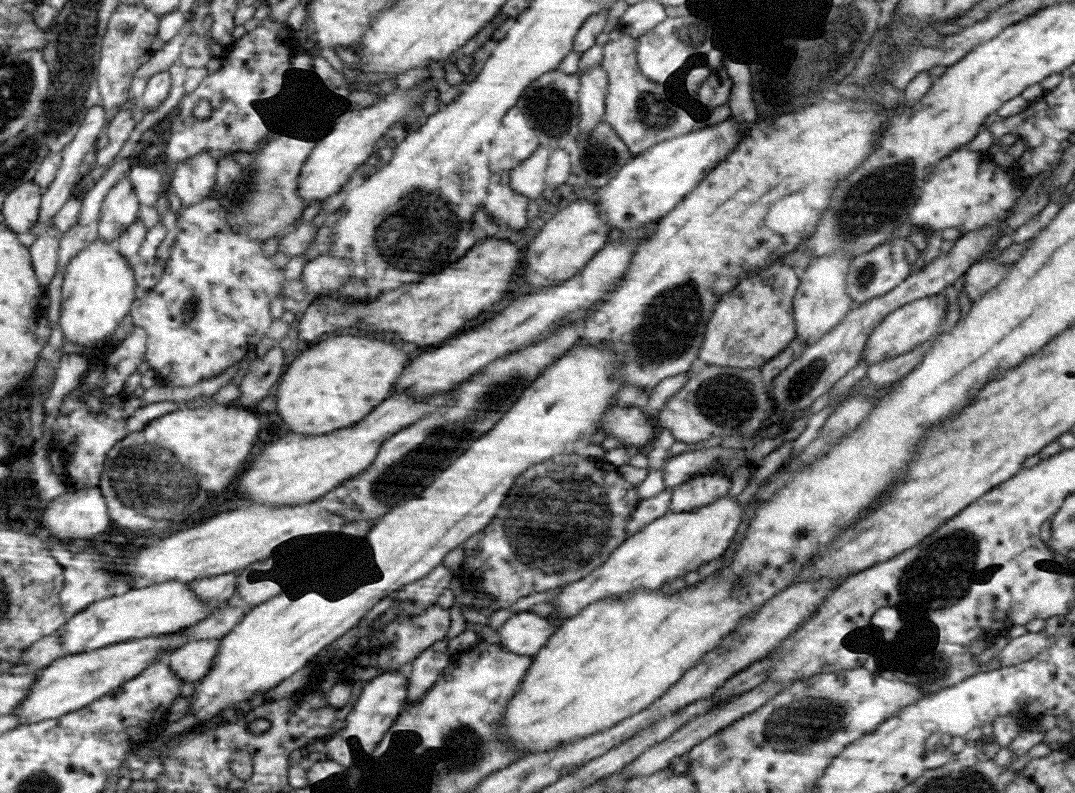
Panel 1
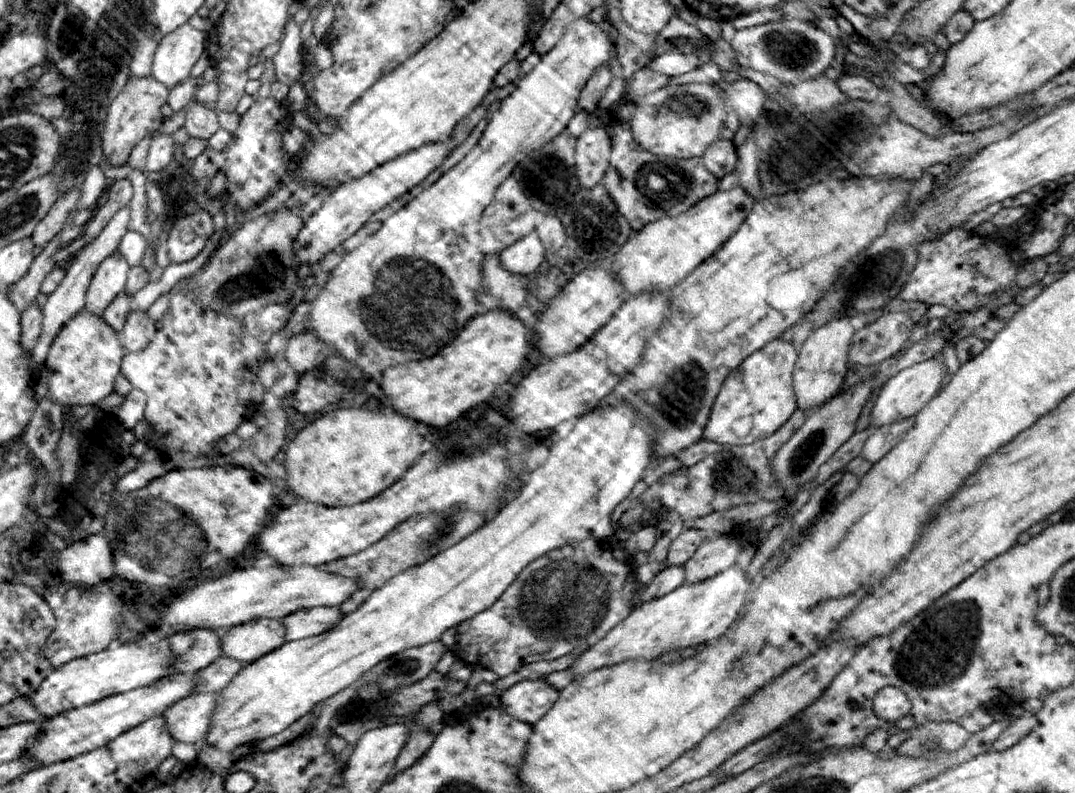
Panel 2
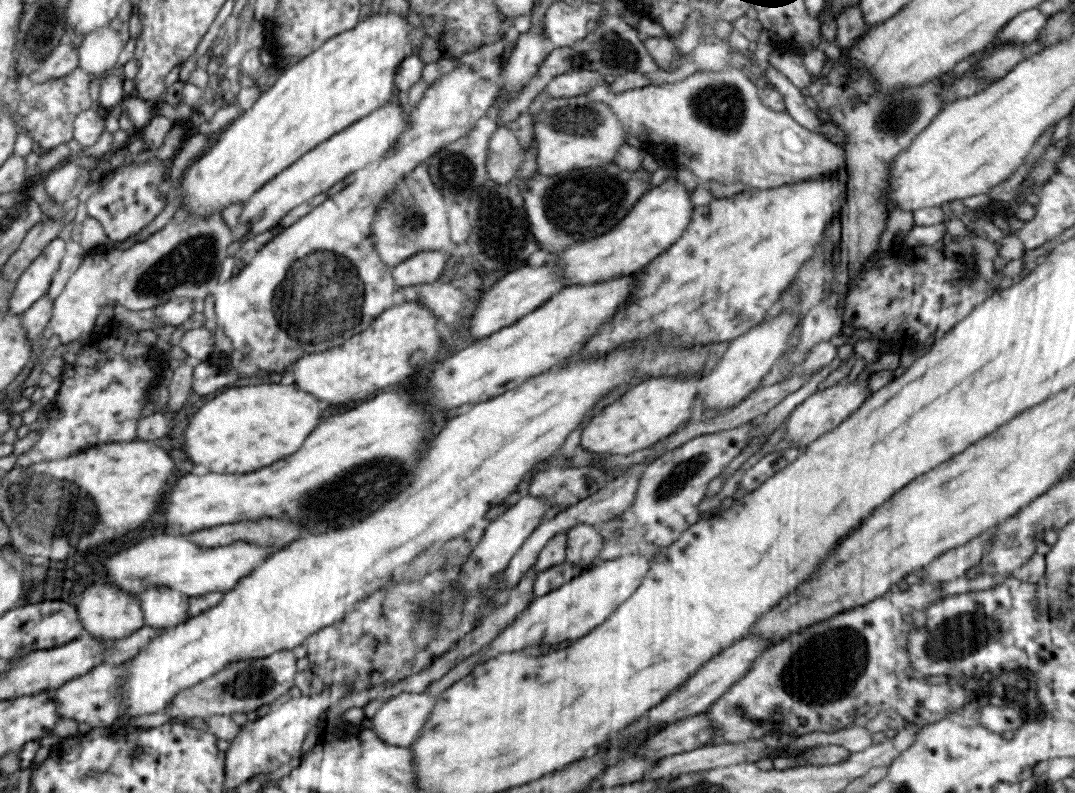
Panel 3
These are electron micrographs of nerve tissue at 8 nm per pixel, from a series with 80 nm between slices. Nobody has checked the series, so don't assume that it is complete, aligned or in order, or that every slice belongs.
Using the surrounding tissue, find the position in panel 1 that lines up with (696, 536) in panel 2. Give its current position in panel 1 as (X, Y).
(688, 458)

